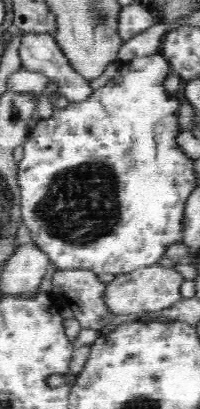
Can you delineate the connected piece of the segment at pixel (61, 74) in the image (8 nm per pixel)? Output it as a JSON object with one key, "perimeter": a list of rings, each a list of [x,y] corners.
{"perimeter":[[[24,32],[18,51],[22,67],[46,75],[49,85],[55,91],[58,89],[58,93],[55,92],[55,97],[63,95],[71,104],[83,101],[92,93],[93,90],[89,86],[89,82],[72,68],[62,49],[57,45],[53,34]]]}

